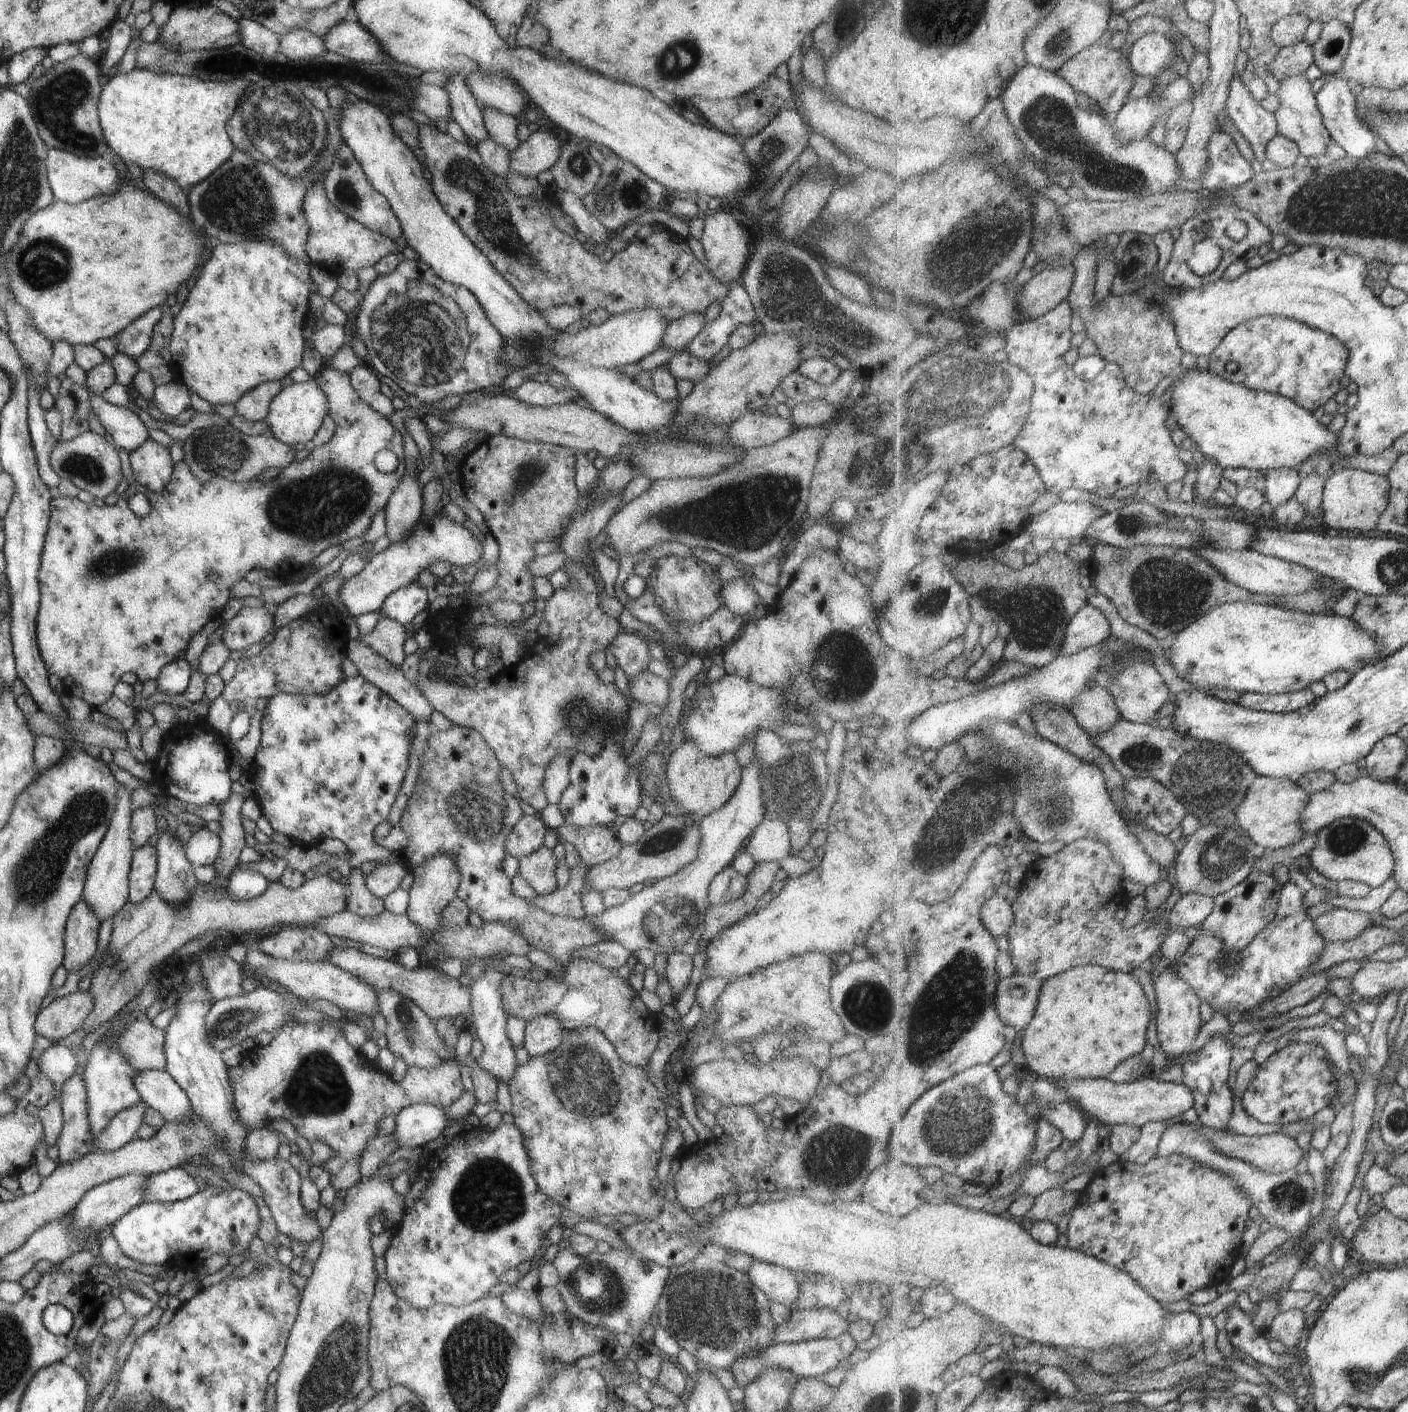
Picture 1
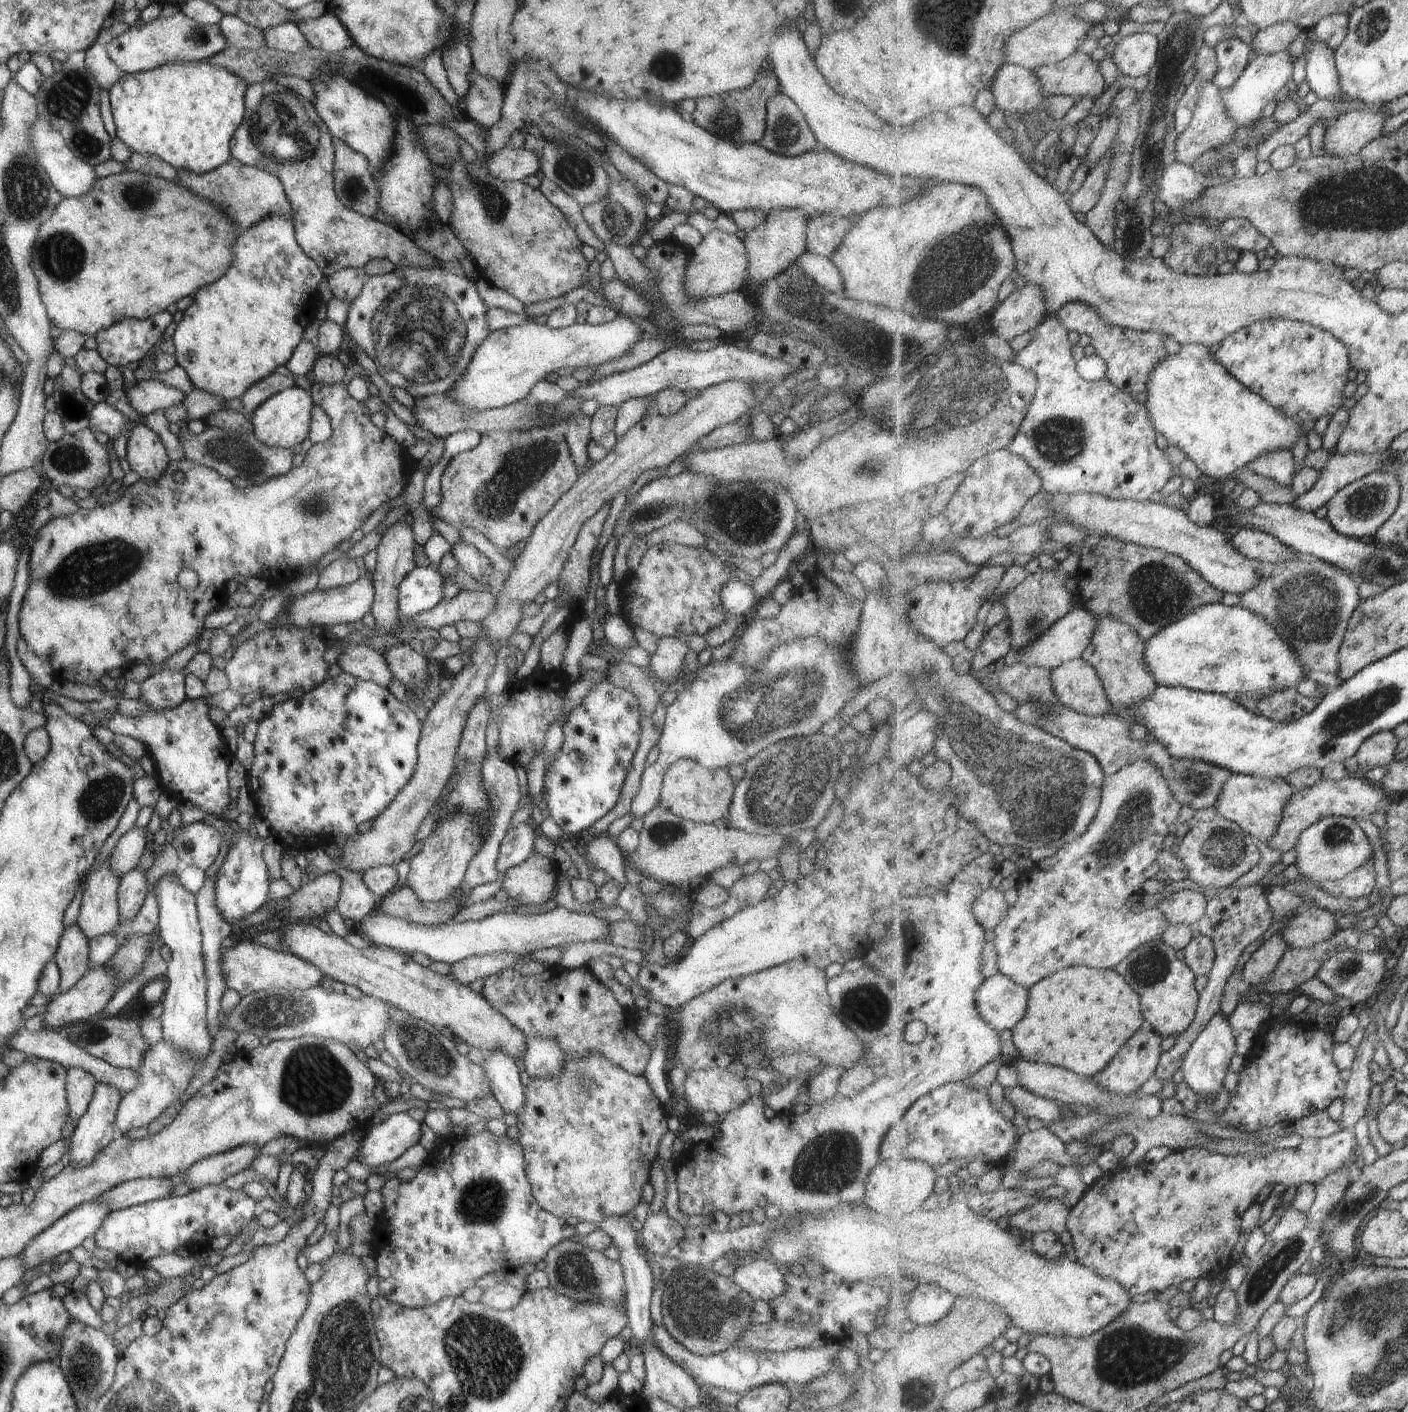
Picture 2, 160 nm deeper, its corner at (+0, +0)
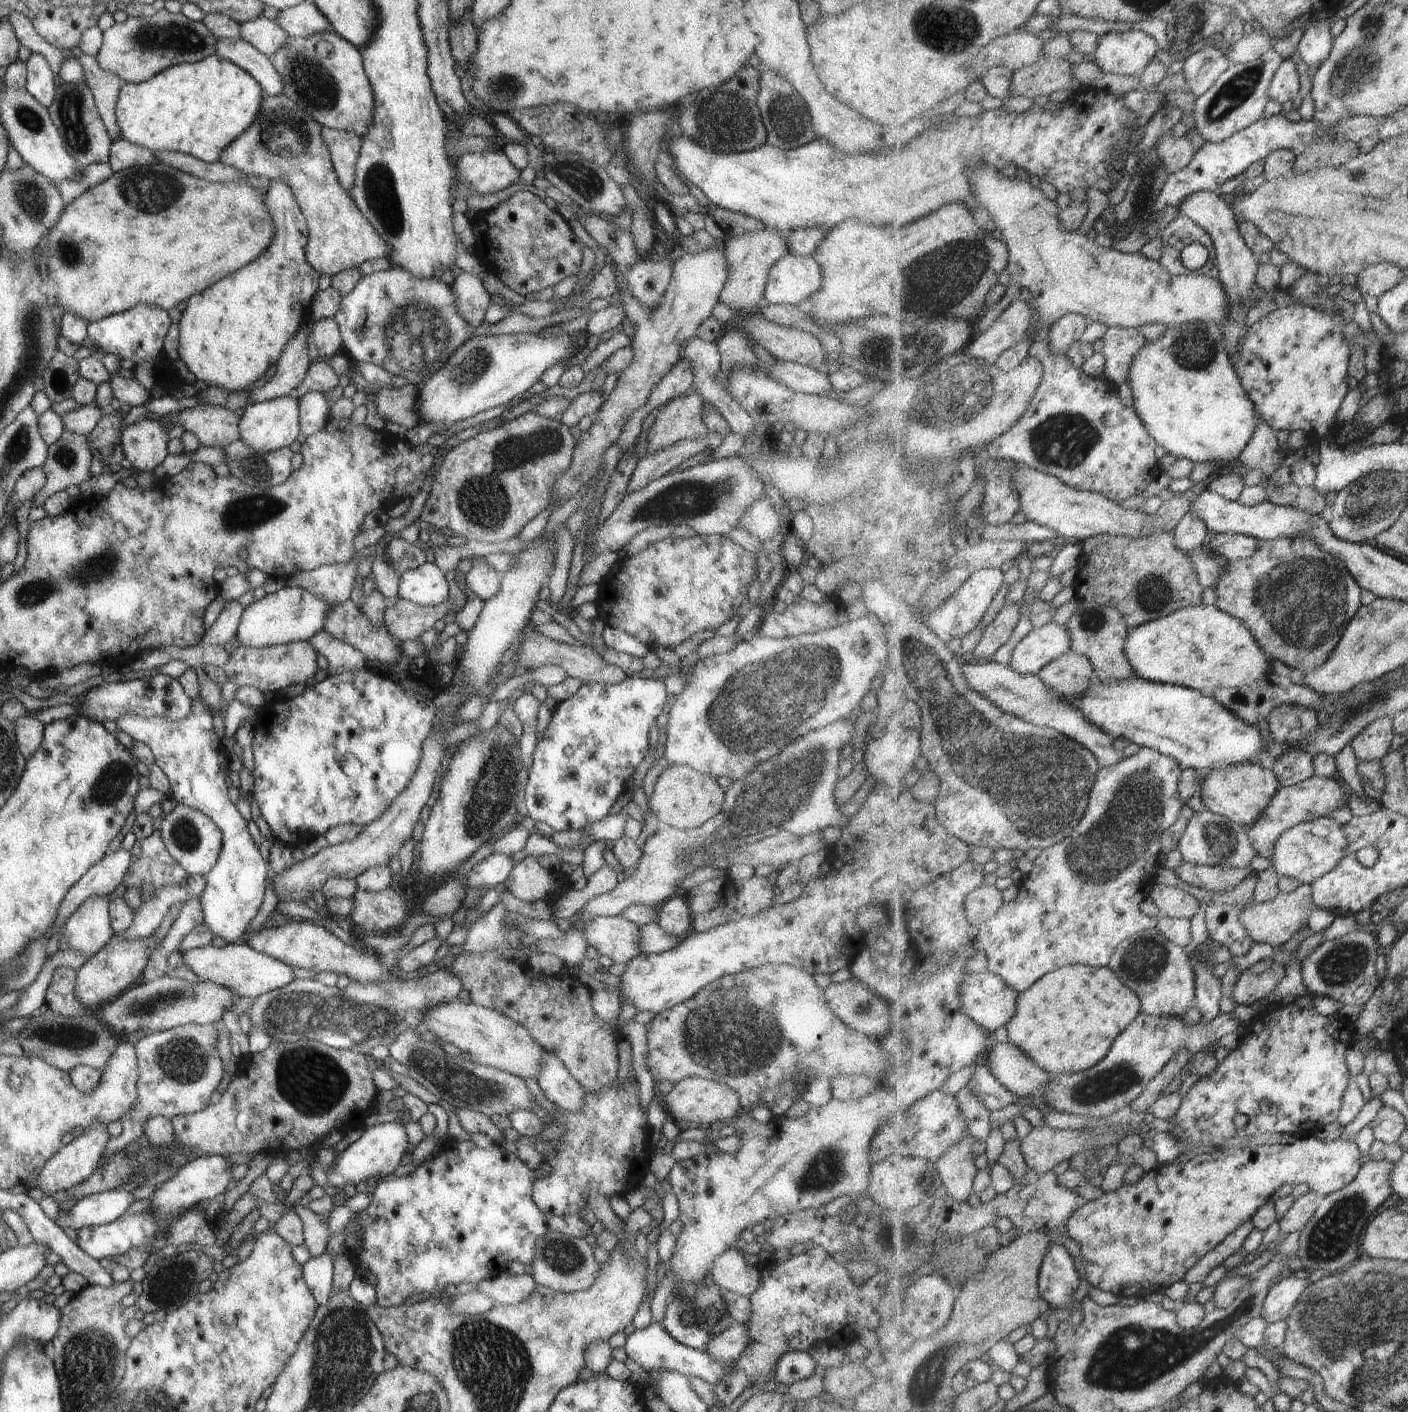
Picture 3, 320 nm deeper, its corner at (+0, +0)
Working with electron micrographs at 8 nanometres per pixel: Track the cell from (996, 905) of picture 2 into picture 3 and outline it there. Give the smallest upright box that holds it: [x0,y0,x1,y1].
[966,883,1003,928]

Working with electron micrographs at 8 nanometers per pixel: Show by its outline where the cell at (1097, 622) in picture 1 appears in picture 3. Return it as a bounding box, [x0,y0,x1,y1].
[1009,622,1073,675]

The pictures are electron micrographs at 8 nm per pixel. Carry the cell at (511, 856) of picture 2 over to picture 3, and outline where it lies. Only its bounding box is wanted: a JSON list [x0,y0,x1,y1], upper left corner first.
[464,852,514,891]

